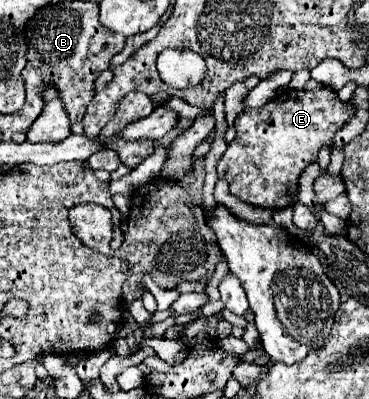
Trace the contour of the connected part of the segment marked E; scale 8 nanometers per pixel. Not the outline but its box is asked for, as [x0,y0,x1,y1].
[216,88,352,210]

